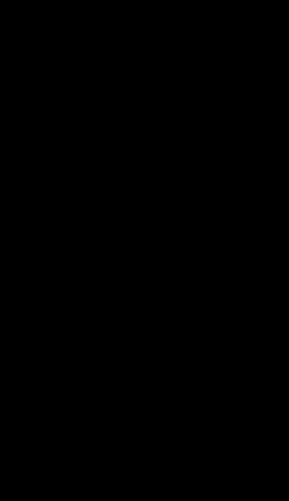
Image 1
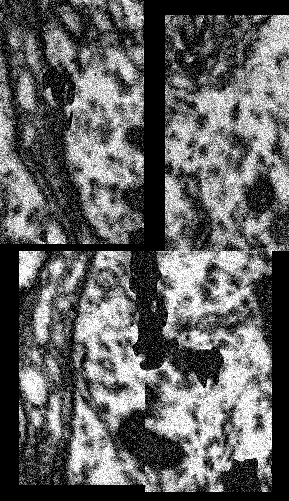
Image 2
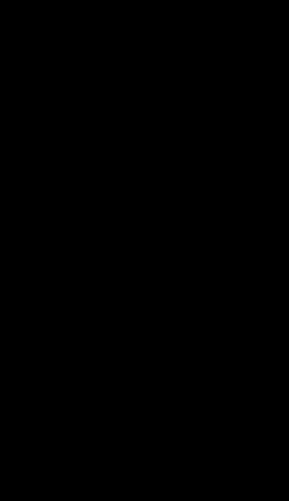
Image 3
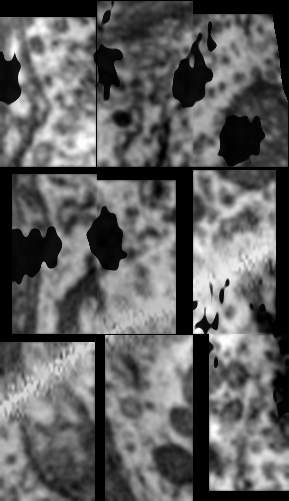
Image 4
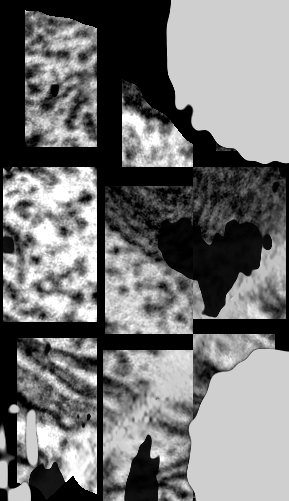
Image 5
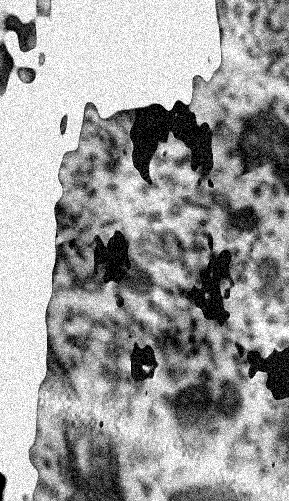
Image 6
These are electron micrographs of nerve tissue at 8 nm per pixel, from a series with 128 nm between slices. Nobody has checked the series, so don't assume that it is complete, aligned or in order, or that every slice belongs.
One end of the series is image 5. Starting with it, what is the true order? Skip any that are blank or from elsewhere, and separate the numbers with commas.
5, 2, 6, 4

